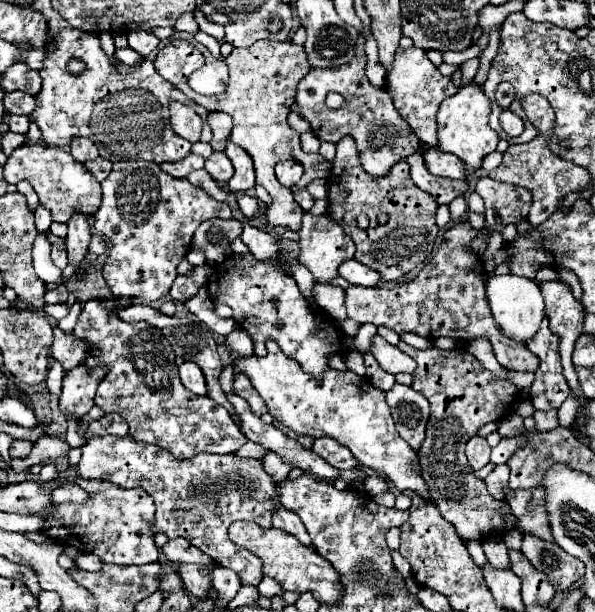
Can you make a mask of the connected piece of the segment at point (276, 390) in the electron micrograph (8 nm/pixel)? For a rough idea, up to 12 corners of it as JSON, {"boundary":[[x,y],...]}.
{"boundary":[[277,343],[239,357],[275,421],[333,437],[423,499],[417,453],[385,391],[353,371],[305,373]]}

